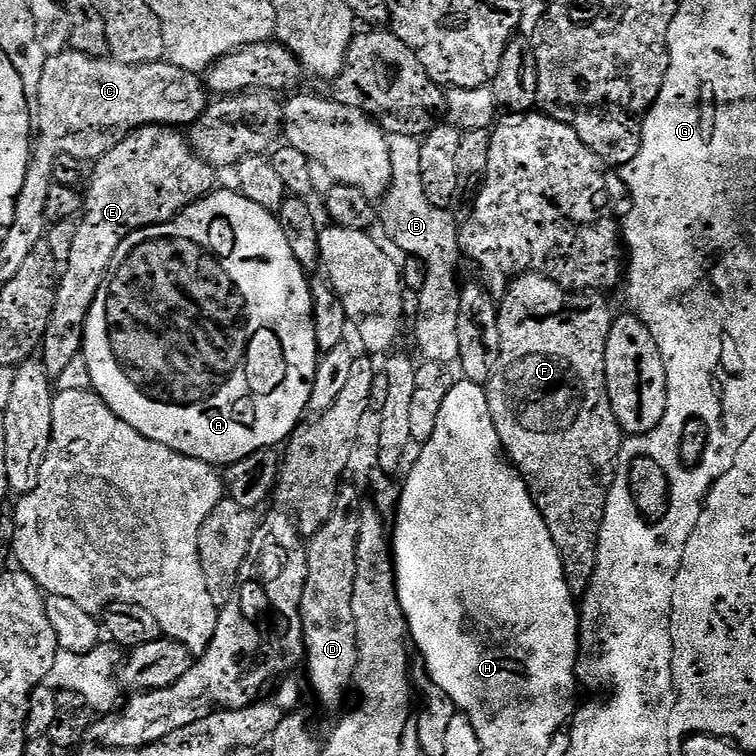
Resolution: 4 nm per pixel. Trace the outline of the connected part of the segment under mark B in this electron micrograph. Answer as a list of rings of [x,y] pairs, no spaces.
[[[393,135],[388,141],[390,146],[390,162],[392,163],[392,183],[388,185],[387,192],[383,193],[384,200],[384,232],[401,248],[404,252],[409,252],[412,256],[417,256],[418,259],[424,260],[424,285],[420,288],[420,309],[416,312],[416,344],[420,347],[421,357],[430,362],[442,362],[443,364],[452,366],[460,359],[460,343],[458,342],[458,314],[460,313],[460,290],[462,287],[461,281],[456,281],[456,267],[462,261],[462,253],[460,251],[460,233],[458,231],[458,220],[455,220],[450,213],[444,208],[435,208],[433,197],[429,196],[428,191],[424,188],[422,182],[422,154],[420,153],[420,140],[412,136],[395,136]]]

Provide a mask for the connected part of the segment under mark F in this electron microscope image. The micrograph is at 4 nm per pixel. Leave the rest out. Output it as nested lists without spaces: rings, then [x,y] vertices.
[[[525,272],[517,276],[507,285],[503,293],[504,301],[498,304],[500,321],[500,357],[498,366],[486,380],[488,405],[494,426],[498,430],[500,447],[506,453],[513,468],[523,476],[528,484],[532,500],[538,506],[546,526],[550,530],[550,538],[554,538],[554,546],[558,546],[558,554],[562,558],[562,566],[566,574],[566,582],[570,586],[573,596],[580,598],[588,590],[592,581],[594,566],[598,562],[598,542],[600,541],[600,527],[604,521],[604,507],[616,477],[616,463],[620,461],[620,448],[626,439],[626,434],[620,429],[618,418],[614,418],[614,406],[610,402],[610,394],[606,386],[606,338],[610,338],[610,326],[614,319],[614,311],[608,305],[608,300],[600,290],[569,290],[557,280],[551,280],[539,272]]]

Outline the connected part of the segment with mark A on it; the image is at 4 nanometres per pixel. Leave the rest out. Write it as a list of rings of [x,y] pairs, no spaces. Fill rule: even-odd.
[[[221,190],[213,191],[211,194],[205,196],[203,200],[196,201],[195,204],[190,205],[189,208],[184,209],[180,215],[174,217],[172,220],[168,220],[165,224],[155,224],[149,228],[134,230],[122,242],[122,246],[118,246],[118,250],[112,255],[112,261],[108,267],[106,278],[94,298],[94,306],[90,306],[90,314],[84,323],[84,351],[82,353],[88,368],[91,370],[92,388],[96,395],[102,397],[106,404],[110,406],[124,422],[130,426],[134,426],[134,430],[138,430],[146,438],[170,446],[170,450],[180,452],[182,455],[189,456],[190,458],[204,460],[207,464],[213,466],[227,466],[238,462],[242,458],[246,458],[246,454],[254,454],[254,450],[276,448],[277,446],[283,445],[288,437],[291,436],[292,431],[296,429],[296,425],[305,419],[306,413],[309,411],[308,403],[310,402],[312,383],[314,382],[318,361],[318,349],[315,340],[315,318],[313,316],[314,289],[312,290],[311,286],[308,285],[309,273],[298,262],[294,250],[290,250],[290,242],[282,230],[279,219],[277,219],[271,211],[264,209],[256,202],[252,202],[250,198],[241,195],[239,191],[220,191]]]

